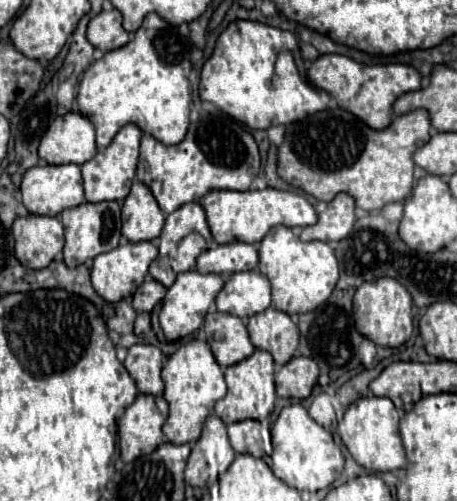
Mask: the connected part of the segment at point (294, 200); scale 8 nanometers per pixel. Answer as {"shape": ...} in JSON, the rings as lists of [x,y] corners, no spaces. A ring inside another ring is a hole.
{"shape":[[[265,188],[265,190],[245,190],[245,192],[235,192],[235,190],[211,190],[203,200],[201,206],[205,208],[207,222],[211,228],[211,234],[217,244],[227,244],[233,242],[235,238],[241,242],[261,242],[265,234],[277,226],[311,226],[317,222],[317,212],[313,204],[307,200],[304,194],[293,191],[275,190],[275,188]]]}

